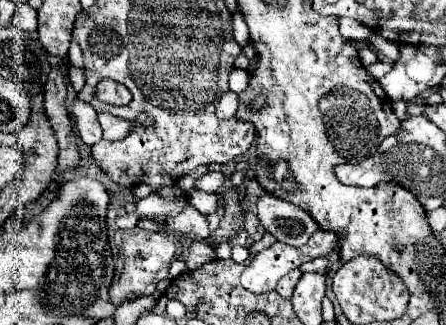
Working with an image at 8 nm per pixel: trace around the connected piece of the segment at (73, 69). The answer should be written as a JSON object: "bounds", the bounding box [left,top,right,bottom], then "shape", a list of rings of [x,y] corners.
{"bounds":[66,61,84,91],"shape":[[[70,61],[66,63],[66,67],[68,67],[68,77],[70,77],[70,83],[72,83],[74,91],[82,89],[84,87],[84,69],[78,67],[78,65],[72,65]]]}

